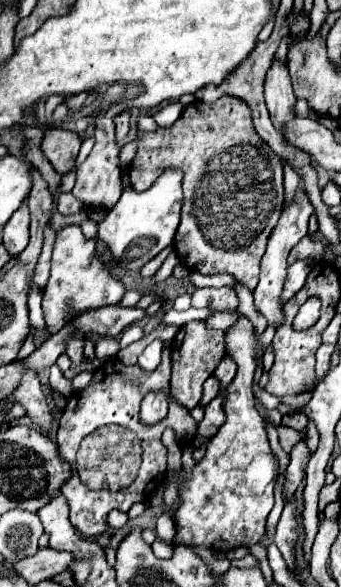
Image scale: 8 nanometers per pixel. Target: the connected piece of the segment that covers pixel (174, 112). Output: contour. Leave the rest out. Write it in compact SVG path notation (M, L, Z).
M178 101L168 103L166 107L162 107L160 111L154 113L154 121L156 121L160 127L168 127L168 125L172 125L172 123L178 119L178 115L182 113L182 109L184 109L184 107L182 107Z

